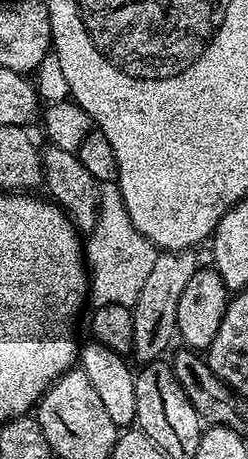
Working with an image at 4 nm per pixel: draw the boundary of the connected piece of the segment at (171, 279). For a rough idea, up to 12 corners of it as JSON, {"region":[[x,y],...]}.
{"region":[[193,249],[158,252],[133,304],[132,360],[164,358]]}

